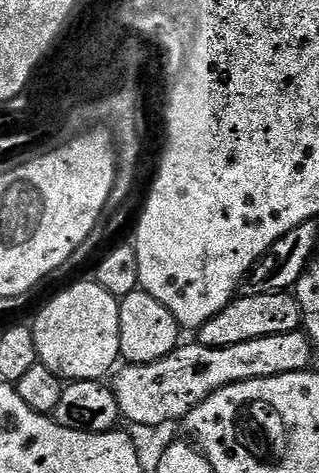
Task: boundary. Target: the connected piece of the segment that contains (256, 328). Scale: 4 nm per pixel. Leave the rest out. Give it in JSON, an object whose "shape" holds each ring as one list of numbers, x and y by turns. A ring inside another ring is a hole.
{"shape":[[251,292,249,296,239,296,224,311,220,311,220,315,208,319,208,323,197,330,197,344,208,347,232,347,236,343,248,343,248,339,264,339,264,335,297,333,303,328,301,305,293,292]]}

